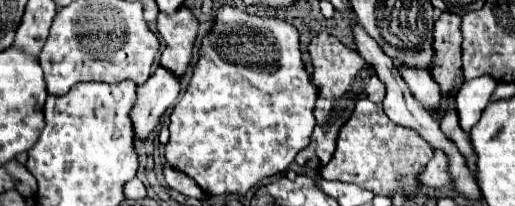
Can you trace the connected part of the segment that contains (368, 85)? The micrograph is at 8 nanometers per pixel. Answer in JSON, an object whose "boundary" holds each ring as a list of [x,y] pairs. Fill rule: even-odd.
{"boundary":[[[320,32],[318,36],[312,38],[308,52],[312,56],[312,64],[314,64],[314,74],[312,74],[312,82],[318,88],[318,100],[316,100],[316,128],[312,134],[312,142],[308,148],[304,148],[298,156],[296,156],[296,164],[298,166],[308,166],[312,170],[320,170],[324,168],[334,150],[336,150],[336,138],[340,128],[348,122],[356,100],[360,98],[370,98],[372,102],[382,102],[384,100],[384,84],[380,84],[376,72],[372,72],[372,68],[368,68],[366,60],[358,56],[356,50],[346,48],[338,38]]]}

